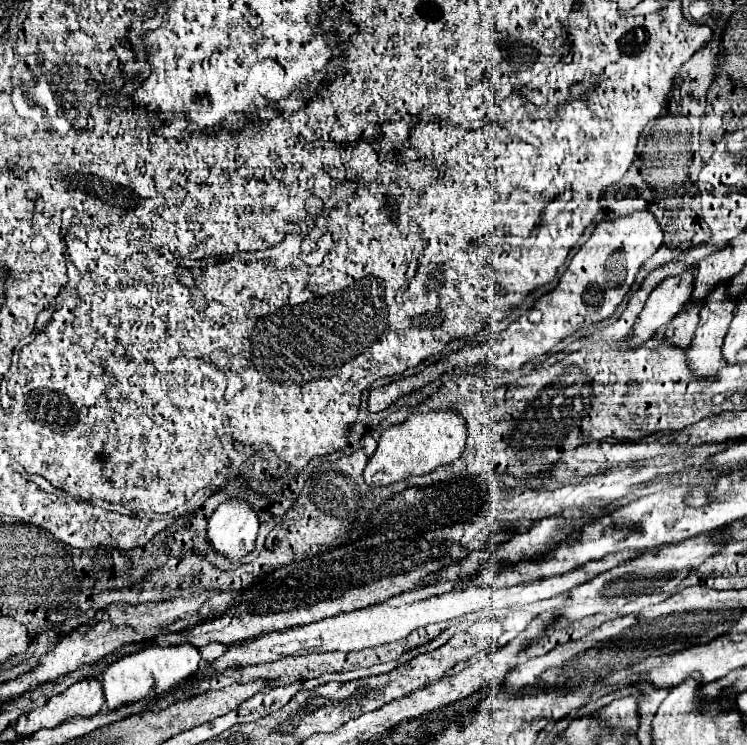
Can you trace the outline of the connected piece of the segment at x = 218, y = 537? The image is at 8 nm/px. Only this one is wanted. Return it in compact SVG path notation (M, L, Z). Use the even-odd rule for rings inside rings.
M225 501L207 523L207 543L229 561L239 561L255 549L259 521L243 501Z

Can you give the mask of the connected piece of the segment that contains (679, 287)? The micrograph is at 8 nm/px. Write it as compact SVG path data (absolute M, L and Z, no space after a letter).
M687 271L687 279L683 283L679 281L679 277L667 279L651 291L645 309L639 313L639 321L633 325L629 339L631 349L637 349L637 345L643 345L651 337L655 337L655 333L661 331L689 301L693 289L691 271Z

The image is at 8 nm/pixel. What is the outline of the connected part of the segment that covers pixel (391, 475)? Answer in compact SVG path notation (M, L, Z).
M435 411L425 415L411 415L403 425L391 425L379 437L375 455L367 461L365 483L373 487L387 487L411 475L433 473L441 465L449 465L461 457L465 449L467 427L465 419L451 411Z

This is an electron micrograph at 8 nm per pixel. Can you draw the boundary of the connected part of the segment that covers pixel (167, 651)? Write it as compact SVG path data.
M187 643L177 645L177 647L149 645L147 649L127 655L127 657L111 663L105 669L103 679L101 679L105 703L111 711L115 711L123 705L137 703L147 697L163 697L171 689L181 687L189 677L193 677L199 669L197 665L199 665L199 649L195 649L193 645L187 645Z

